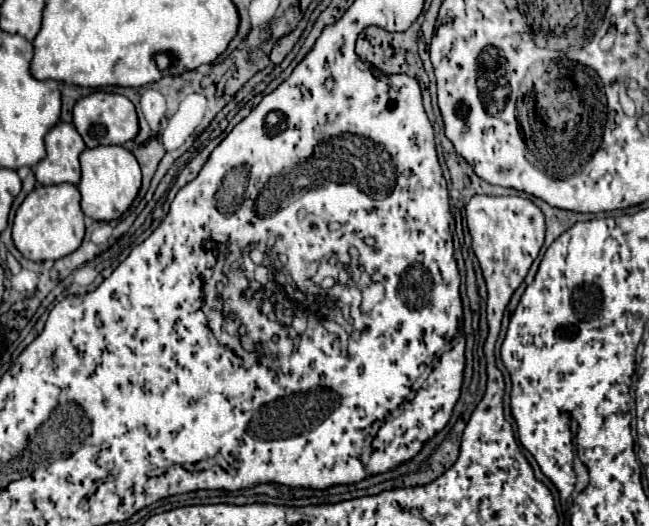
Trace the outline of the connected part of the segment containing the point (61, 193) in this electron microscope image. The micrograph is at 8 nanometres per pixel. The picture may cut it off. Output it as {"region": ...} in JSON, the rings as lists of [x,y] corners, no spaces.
{"region":[[[73,184],[37,186],[19,206],[13,222],[13,240],[17,250],[33,262],[59,260],[75,252],[85,236],[85,216],[79,206],[79,190]]]}

